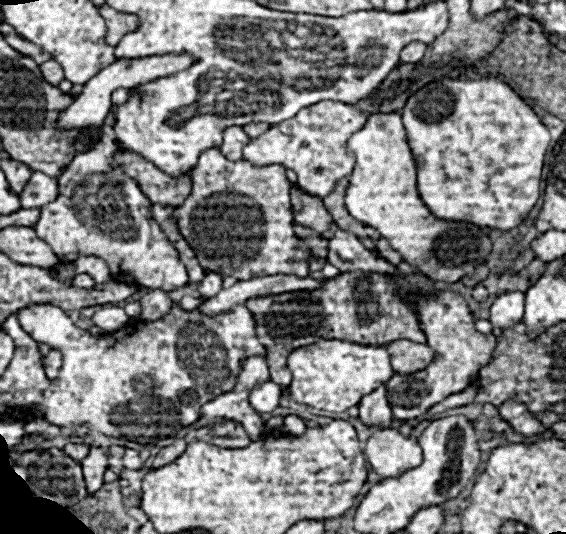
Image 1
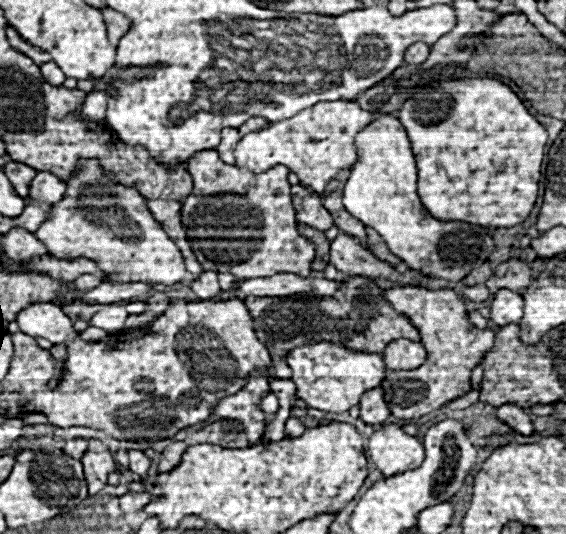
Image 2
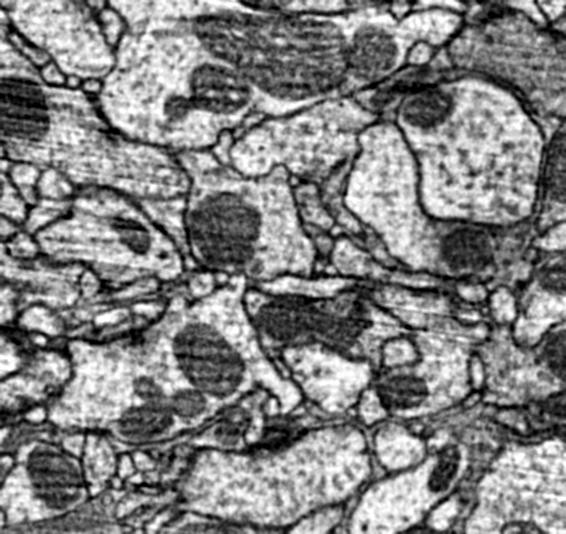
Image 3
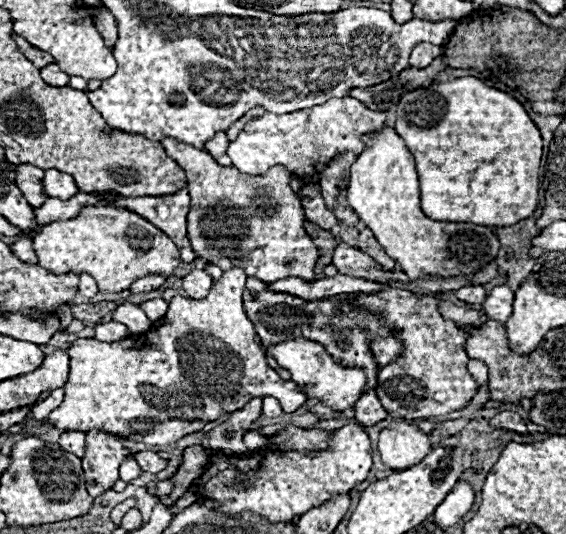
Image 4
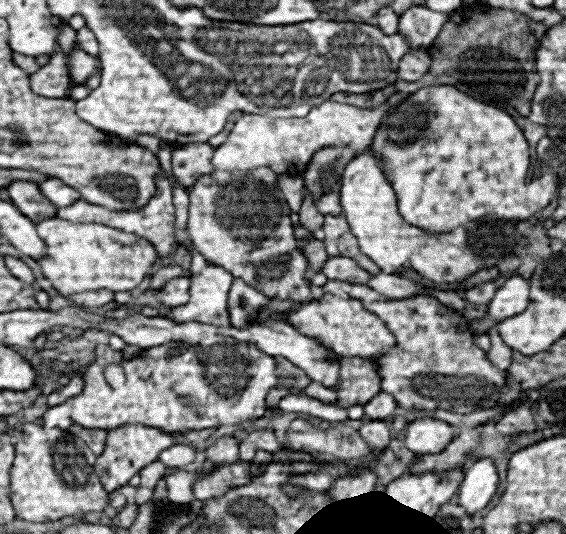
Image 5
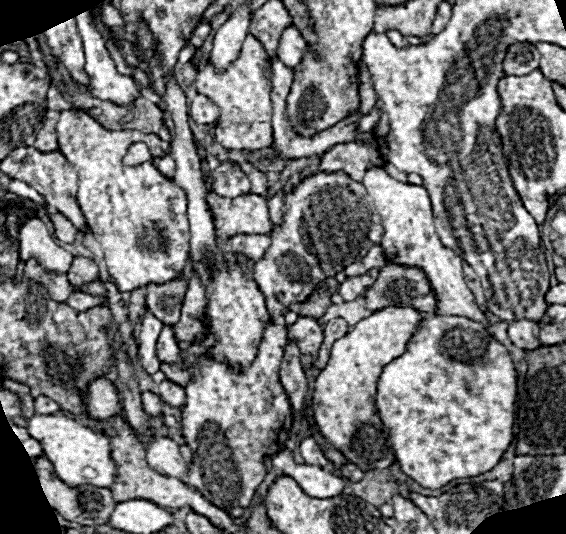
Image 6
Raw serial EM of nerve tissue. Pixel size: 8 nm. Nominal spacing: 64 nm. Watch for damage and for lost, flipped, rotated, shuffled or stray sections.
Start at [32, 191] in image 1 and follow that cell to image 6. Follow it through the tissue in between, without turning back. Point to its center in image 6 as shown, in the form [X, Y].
[292, 48]

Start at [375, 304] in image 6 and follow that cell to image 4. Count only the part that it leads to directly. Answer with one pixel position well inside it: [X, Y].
[334, 183]

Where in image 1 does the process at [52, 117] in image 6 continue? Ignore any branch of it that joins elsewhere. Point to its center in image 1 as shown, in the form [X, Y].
[77, 452]

